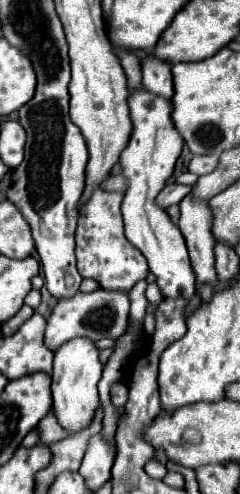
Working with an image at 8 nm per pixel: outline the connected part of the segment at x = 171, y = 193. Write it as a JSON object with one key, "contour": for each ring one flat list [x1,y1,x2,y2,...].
{"contour":[[169,183,161,189,161,193,157,195,155,203,161,207,161,209,167,209,171,205,177,205,181,201,183,195,187,195,191,191,189,185,177,185,177,183]]}

